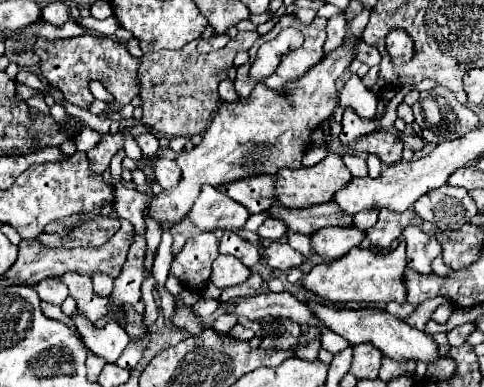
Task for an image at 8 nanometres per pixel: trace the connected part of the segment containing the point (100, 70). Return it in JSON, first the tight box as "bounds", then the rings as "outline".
{"bounds":[34,34,140,114],"outline":[[[84,34],[78,38],[66,38],[66,40],[36,38],[34,54],[40,58],[40,72],[42,72],[44,80],[52,88],[60,90],[68,102],[72,102],[74,106],[80,106],[84,110],[88,110],[90,104],[94,102],[94,96],[88,87],[90,80],[98,80],[98,82],[106,84],[108,92],[114,96],[114,102],[108,104],[106,114],[112,114],[112,112],[124,108],[134,96],[140,94],[138,60],[128,54],[126,46],[120,40],[92,36],[92,34]]]}

